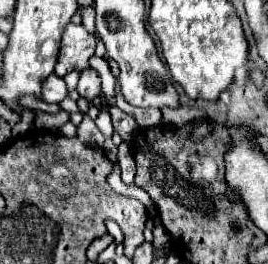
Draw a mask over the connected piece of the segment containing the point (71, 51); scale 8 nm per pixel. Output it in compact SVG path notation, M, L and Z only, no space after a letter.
M69 24L61 38L59 60L55 64L55 74L61 78L67 72L81 72L89 68L89 58L95 54L97 36L87 32L83 26Z

